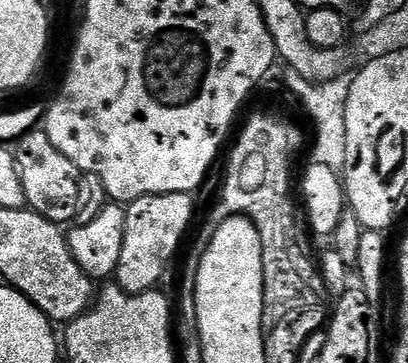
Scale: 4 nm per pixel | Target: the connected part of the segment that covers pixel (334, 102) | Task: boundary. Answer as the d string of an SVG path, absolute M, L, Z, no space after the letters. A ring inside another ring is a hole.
M281 62L275 63L265 72L265 82L278 81L282 77L285 87L298 94L305 103L309 115L318 123L318 139L314 147L313 162L320 166L331 167L335 172L344 169L347 161L347 127L346 103L352 83L355 81L356 71L343 70L342 74L334 80L314 84L302 79L299 72L290 66L283 67ZM282 69L284 70L282 73Z

